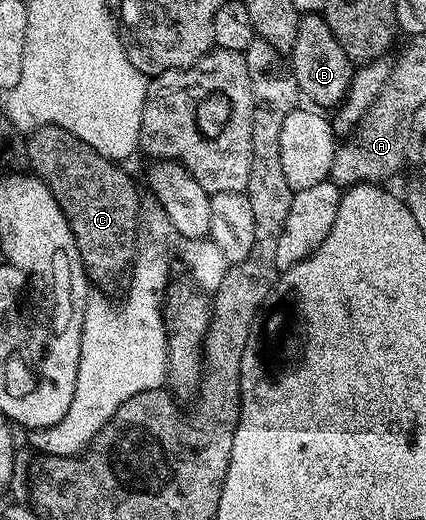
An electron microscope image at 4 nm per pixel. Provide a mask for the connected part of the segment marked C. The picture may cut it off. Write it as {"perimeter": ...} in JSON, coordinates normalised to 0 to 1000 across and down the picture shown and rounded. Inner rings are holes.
{"perimeter":[[[141,242],[85,246],[59,263],[59,306],[70,308],[77,337],[92,338],[122,365],[141,404],[160,419],[160,435],[178,458],[188,496],[202,513],[202,529],[230,546],[258,546],[308,521],[324,463],[324,362],[315,346],[293,331],[284,313],[239,300],[211,277],[200,277],[185,262]]]}

